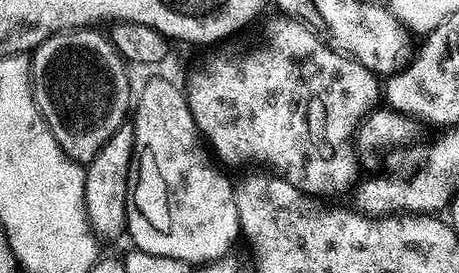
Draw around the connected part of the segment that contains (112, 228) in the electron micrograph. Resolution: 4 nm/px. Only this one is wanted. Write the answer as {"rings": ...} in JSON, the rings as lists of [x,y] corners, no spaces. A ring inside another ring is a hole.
{"rings":[[[127,123],[121,124],[120,126],[121,129],[117,131],[116,134],[111,136],[109,136],[107,138],[107,140],[105,140],[105,143],[103,145],[103,147],[100,148],[100,150],[98,151],[98,155],[96,156],[95,160],[93,160],[90,163],[90,168],[92,169],[89,171],[88,175],[84,175],[83,176],[83,182],[84,182],[84,215],[85,215],[85,224],[87,225],[87,228],[89,229],[89,232],[91,233],[91,236],[97,241],[114,241],[116,240],[120,235],[121,237],[123,236],[123,233],[125,232],[126,229],[126,206],[128,203],[128,199],[130,196],[130,185],[129,185],[129,181],[130,181],[130,166],[132,164],[132,159],[133,159],[133,155],[132,155],[132,138],[134,136],[134,129],[133,126],[131,124],[126,125]],[[112,195],[114,195],[114,199],[116,199],[116,201],[108,201],[108,199],[112,199]],[[96,197],[98,197],[98,199],[100,199],[100,197],[104,197],[104,199],[106,199],[106,197],[108,197],[108,199],[106,199],[106,201],[94,201],[94,199],[96,199]]]}

